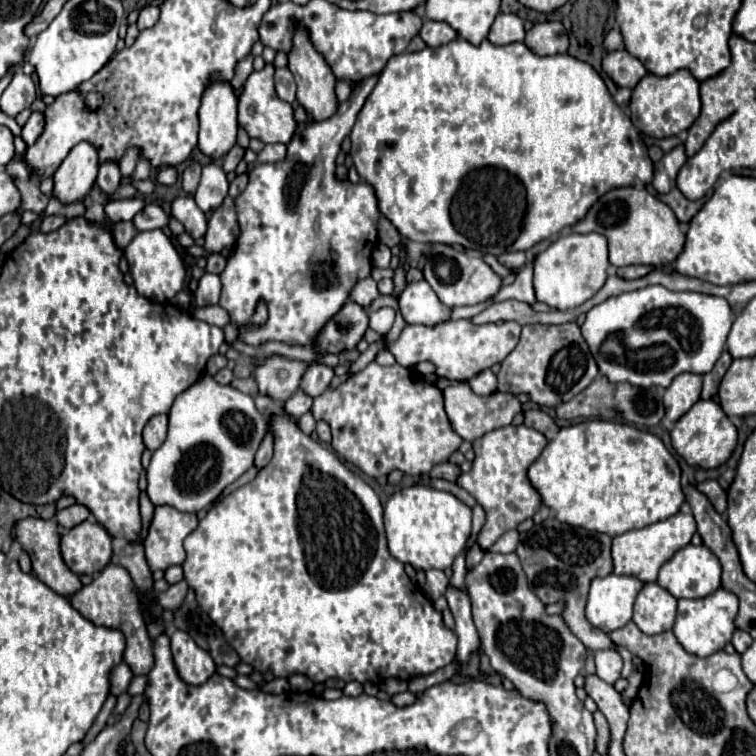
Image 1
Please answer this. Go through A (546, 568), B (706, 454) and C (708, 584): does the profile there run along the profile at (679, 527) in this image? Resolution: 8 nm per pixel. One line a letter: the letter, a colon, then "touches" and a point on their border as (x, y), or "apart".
A: touches (611, 554)
B: apart
C: touches (669, 559)

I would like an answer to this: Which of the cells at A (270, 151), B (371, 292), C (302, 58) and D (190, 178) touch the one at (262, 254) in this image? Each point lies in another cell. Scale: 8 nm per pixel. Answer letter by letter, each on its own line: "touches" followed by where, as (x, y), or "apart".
A: touches (275, 162)
B: touches (354, 284)
C: touches (326, 118)
D: apart

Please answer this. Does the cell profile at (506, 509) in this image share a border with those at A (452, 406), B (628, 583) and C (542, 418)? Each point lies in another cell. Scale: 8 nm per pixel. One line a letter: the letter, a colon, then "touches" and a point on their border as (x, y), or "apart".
A: touches (492, 430)
B: apart
C: touches (536, 430)

